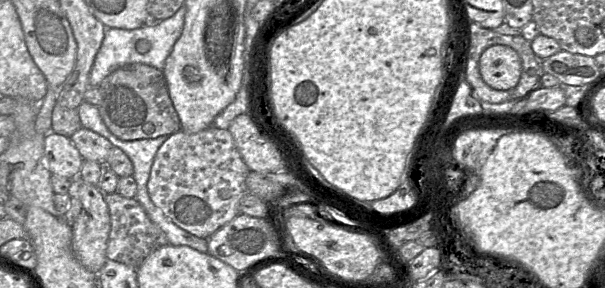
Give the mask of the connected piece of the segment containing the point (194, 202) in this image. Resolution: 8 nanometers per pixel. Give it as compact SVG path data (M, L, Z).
M213 125L198 133L179 130L158 149L148 180L148 193L165 216L182 229L208 238L235 218L250 172L228 129Z

